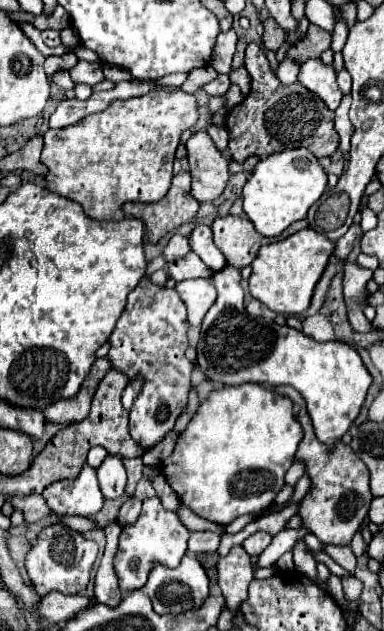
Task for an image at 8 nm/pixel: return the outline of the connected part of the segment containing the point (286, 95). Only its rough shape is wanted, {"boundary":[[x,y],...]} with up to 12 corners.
{"boundary":[[259,44],[245,50],[251,92],[225,116],[243,164],[307,148],[333,156],[333,112],[283,86]]}

